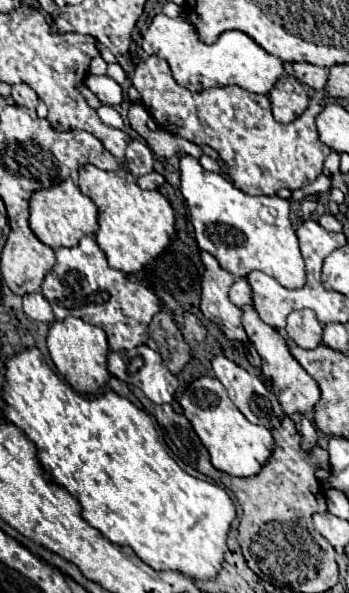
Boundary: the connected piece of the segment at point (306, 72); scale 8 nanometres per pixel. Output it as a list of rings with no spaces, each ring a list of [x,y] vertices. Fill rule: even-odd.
[[[293,63],[293,71],[295,71],[295,77],[303,85],[313,87],[315,91],[325,89],[325,83],[327,83],[327,69],[325,67],[317,67],[311,63]]]

